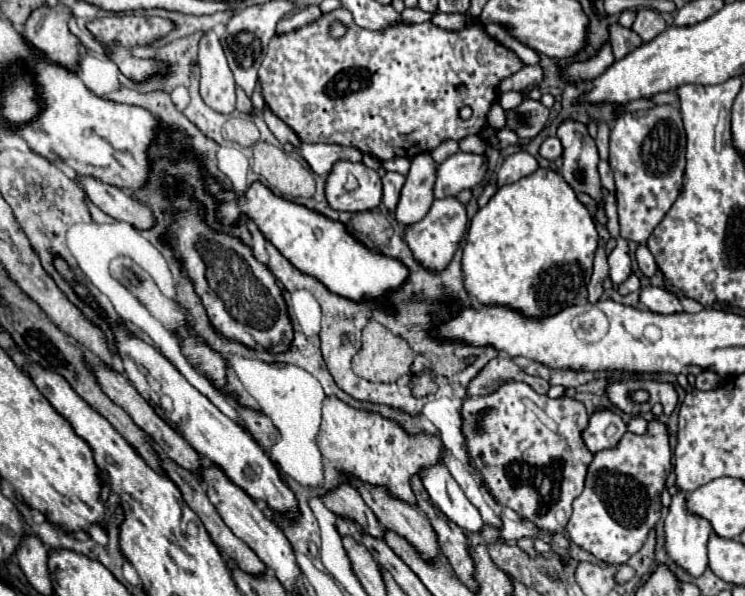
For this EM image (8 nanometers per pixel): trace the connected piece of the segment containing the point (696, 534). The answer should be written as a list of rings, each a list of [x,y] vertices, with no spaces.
[[[683,492],[671,500],[669,514],[665,518],[665,552],[679,568],[697,578],[709,566],[707,540],[711,536],[711,524],[699,516],[687,514],[683,500]]]

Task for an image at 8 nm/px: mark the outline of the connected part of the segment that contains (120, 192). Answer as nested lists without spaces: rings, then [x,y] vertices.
[[[81,174],[75,176],[75,182],[95,206],[99,206],[105,214],[113,216],[115,220],[127,222],[135,228],[153,226],[151,210],[139,200],[135,200],[127,190],[117,188],[113,184],[103,184],[93,176],[81,176]]]

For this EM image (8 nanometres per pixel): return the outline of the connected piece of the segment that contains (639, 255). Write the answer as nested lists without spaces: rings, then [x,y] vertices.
[[[639,244],[637,246],[637,252],[635,252],[635,258],[637,258],[637,264],[639,264],[639,270],[645,274],[645,276],[653,276],[655,270],[657,270],[657,264],[649,252],[649,248],[645,244]]]

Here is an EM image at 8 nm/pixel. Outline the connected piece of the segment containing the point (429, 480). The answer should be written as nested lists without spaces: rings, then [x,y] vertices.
[[[437,464],[433,468],[427,468],[421,472],[423,486],[427,494],[431,496],[433,504],[459,528],[467,532],[481,532],[485,528],[485,522],[479,514],[479,510],[467,500],[459,484],[453,480],[445,464]]]

